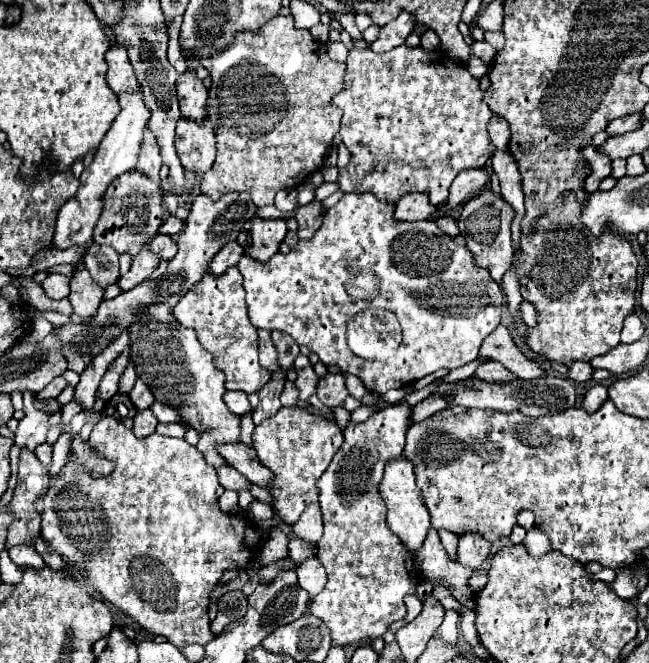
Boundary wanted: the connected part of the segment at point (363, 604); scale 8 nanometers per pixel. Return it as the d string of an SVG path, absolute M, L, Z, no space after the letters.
M387 406L361 424L349 422L343 430L343 446L317 480L325 524L323 538L317 544L317 558L325 566L329 582L325 590L313 598L309 610L325 620L331 630L331 646L369 644L381 638L387 624L407 614L405 596L417 594L419 574L413 568L413 556L387 528L387 508L379 496L385 464L403 452L405 432L411 424L409 414L409 406Z

